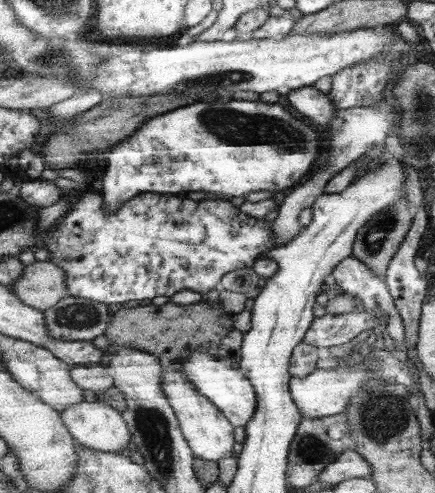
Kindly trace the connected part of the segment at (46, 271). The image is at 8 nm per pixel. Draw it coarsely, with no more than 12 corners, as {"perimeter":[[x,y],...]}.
{"perimeter":[[35,260],[14,284],[25,304],[47,312],[68,295],[67,273]]}

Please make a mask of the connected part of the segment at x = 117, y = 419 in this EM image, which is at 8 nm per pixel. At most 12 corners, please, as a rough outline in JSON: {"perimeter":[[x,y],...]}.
{"perimeter":[[103,400],[66,408],[80,445],[121,452],[133,439],[123,413]]}

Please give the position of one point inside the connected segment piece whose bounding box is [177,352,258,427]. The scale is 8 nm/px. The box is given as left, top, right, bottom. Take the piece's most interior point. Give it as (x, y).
(230, 389)

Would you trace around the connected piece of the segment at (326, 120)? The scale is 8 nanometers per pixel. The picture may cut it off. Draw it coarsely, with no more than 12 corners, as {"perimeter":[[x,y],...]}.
{"perimeter":[[313,86],[286,99],[313,126],[327,127],[337,114],[329,93]]}

